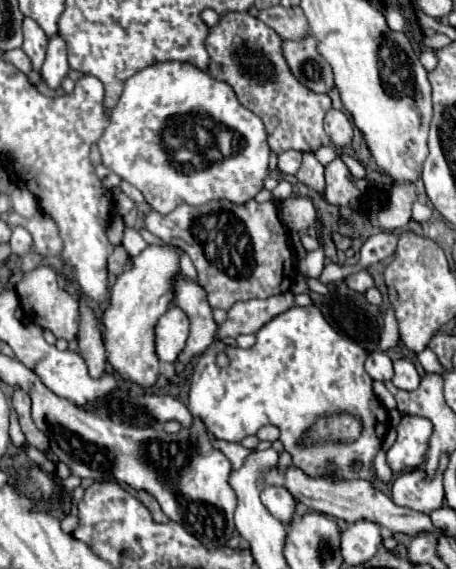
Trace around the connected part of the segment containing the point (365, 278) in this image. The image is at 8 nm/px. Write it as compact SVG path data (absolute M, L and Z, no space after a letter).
M358 271L354 275L348 275L344 279L344 283L348 285L348 289L352 289L356 293L366 293L374 285L374 279L372 279L372 275L368 271Z

